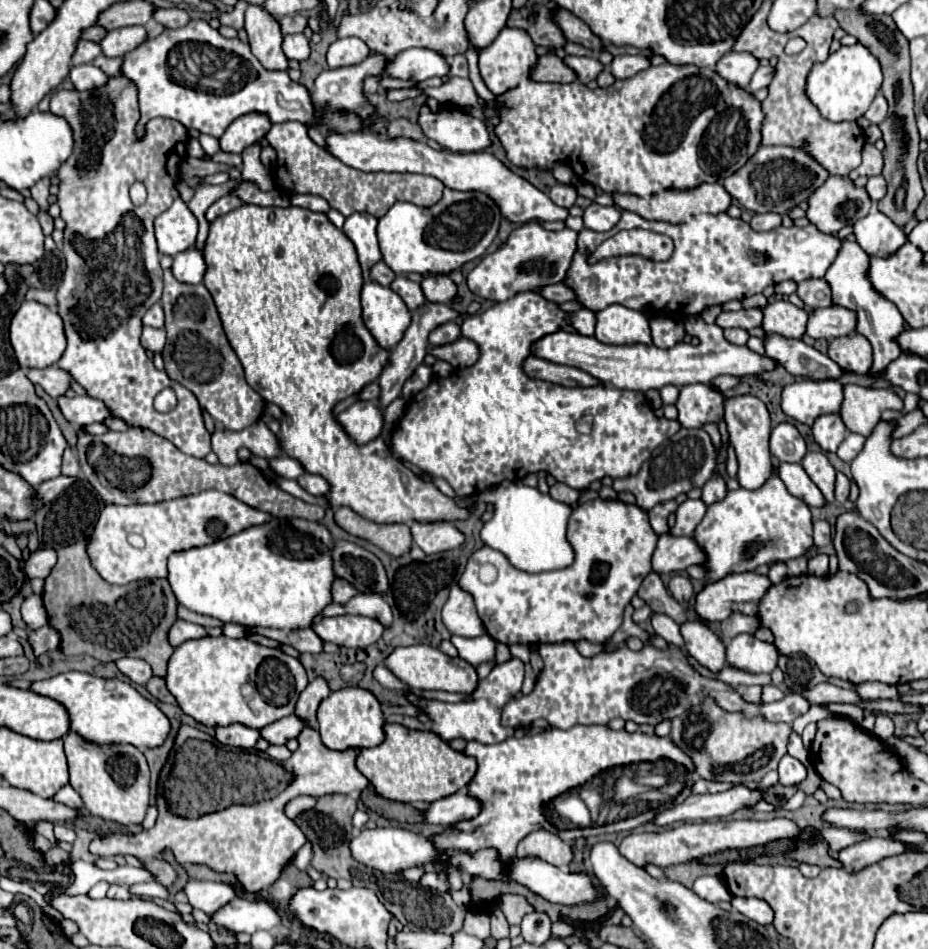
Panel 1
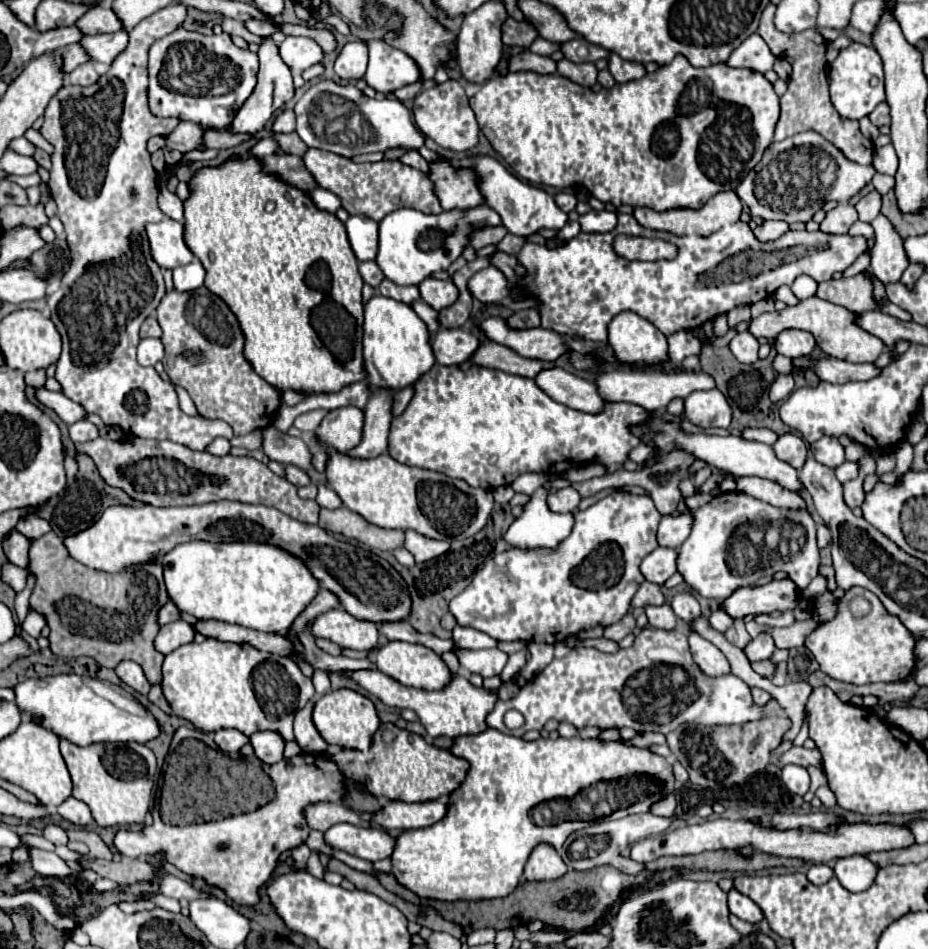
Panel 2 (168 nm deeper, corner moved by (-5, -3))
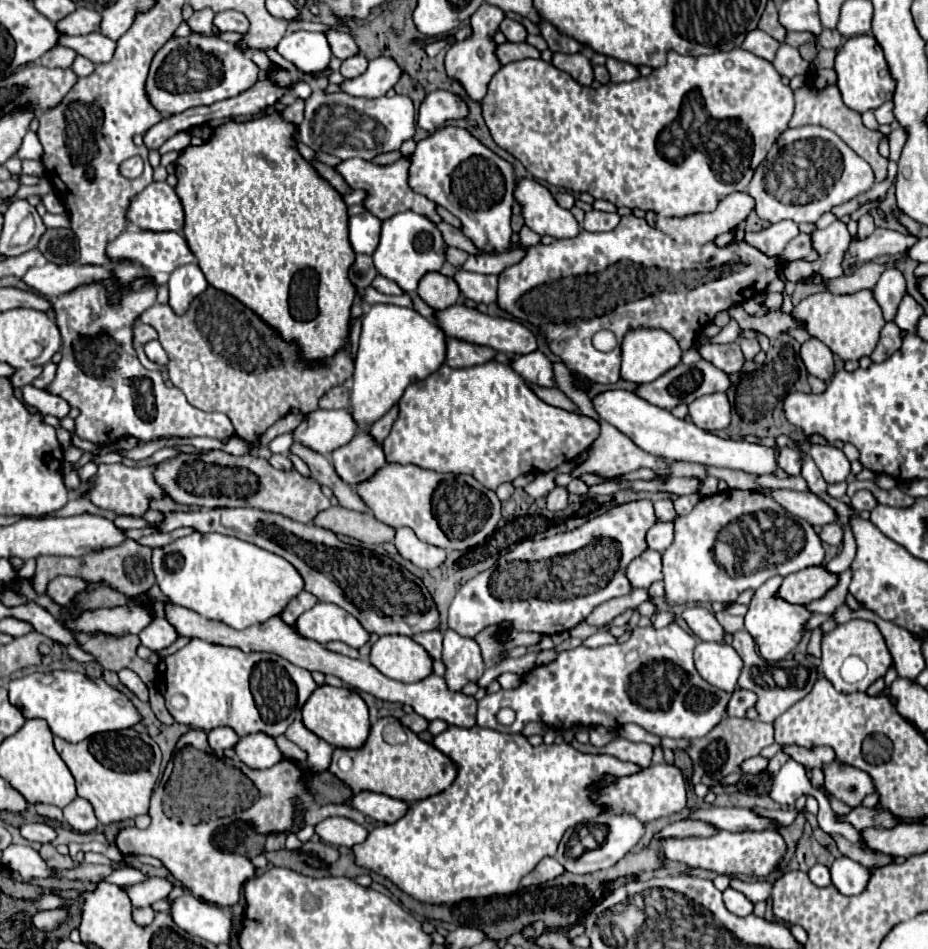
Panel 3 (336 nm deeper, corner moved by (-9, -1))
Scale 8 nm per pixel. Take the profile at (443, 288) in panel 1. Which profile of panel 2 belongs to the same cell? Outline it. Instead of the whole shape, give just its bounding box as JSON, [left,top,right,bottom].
[418,278,458,310]

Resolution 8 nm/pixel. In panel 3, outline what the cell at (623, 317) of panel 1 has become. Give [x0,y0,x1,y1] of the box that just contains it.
[622,328,682,384]

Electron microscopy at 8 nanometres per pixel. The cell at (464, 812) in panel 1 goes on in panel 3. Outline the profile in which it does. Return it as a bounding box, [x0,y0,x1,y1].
[350,792,408,824]

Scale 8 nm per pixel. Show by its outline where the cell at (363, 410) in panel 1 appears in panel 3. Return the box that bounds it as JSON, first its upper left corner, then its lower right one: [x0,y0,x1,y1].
[292,410,358,456]

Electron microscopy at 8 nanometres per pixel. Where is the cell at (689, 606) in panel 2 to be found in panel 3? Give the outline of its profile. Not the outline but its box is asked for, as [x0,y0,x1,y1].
[682,606,724,642]

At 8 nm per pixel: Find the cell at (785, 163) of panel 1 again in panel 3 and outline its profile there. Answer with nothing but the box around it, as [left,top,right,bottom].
[748,126,874,224]

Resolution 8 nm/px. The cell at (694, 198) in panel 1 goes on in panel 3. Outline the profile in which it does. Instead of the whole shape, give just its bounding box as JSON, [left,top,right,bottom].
[646,192,754,244]

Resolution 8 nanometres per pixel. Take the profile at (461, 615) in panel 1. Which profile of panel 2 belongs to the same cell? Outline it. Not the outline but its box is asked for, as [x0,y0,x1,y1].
[452,624,498,650]

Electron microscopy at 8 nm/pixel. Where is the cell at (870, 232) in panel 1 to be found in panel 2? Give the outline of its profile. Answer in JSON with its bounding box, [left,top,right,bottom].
[870,214,910,284]

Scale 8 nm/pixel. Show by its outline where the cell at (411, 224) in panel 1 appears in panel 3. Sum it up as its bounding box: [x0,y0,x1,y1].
[372,210,446,292]

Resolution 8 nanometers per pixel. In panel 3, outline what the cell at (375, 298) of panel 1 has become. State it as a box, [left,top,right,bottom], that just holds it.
[350,304,446,428]

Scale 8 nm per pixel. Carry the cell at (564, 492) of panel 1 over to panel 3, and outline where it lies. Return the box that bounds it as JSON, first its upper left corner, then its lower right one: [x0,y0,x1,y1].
[546,486,568,512]

